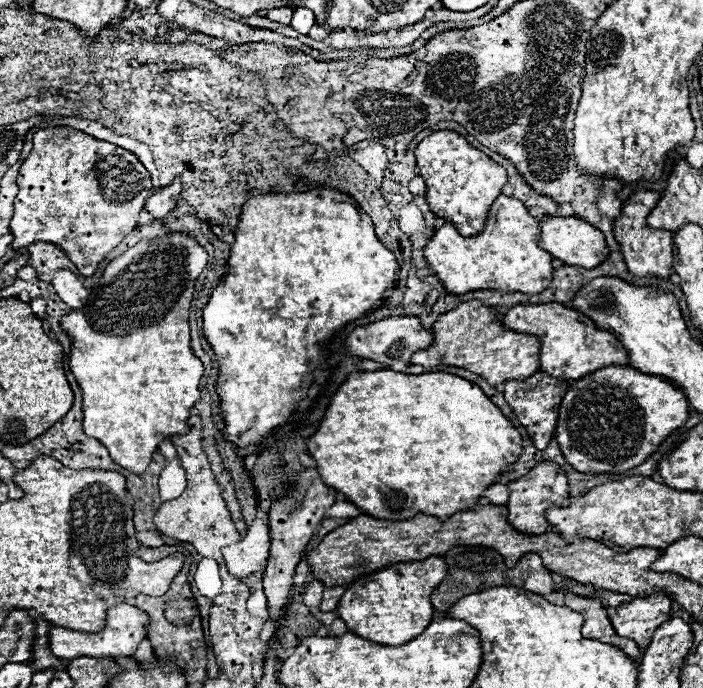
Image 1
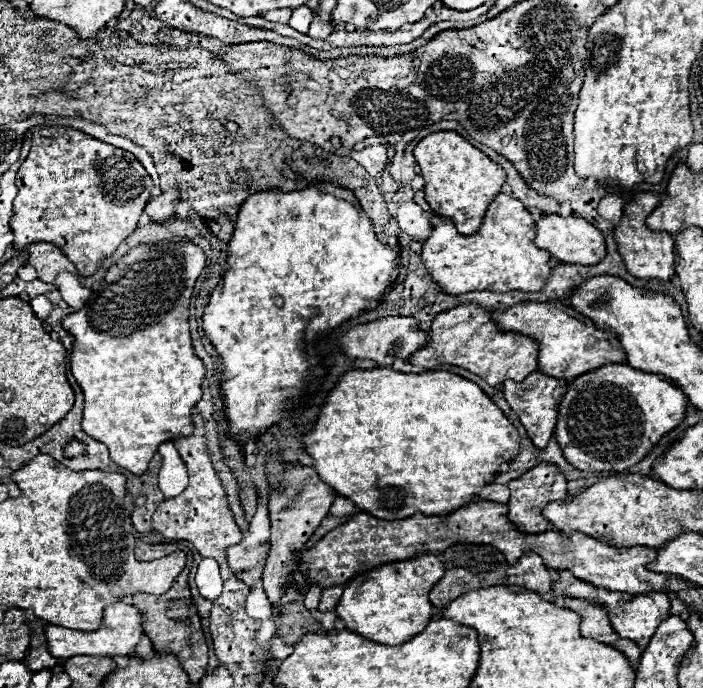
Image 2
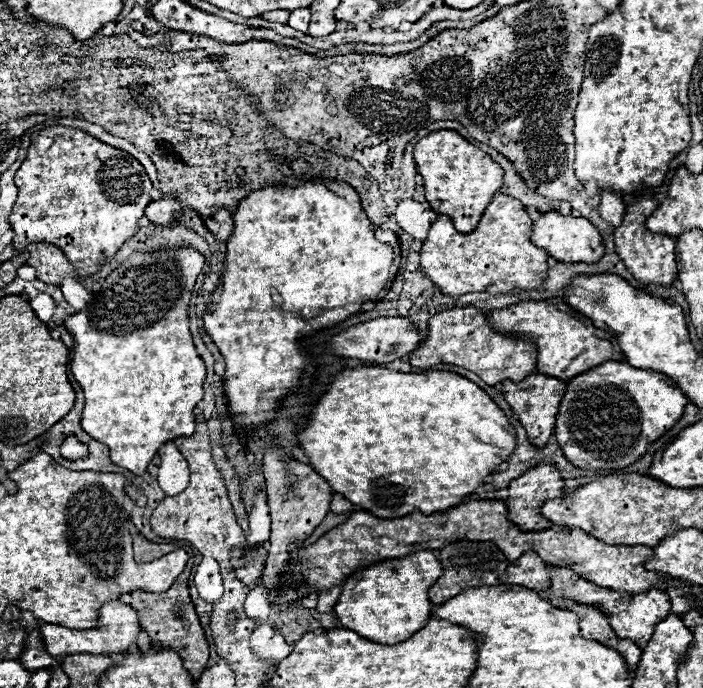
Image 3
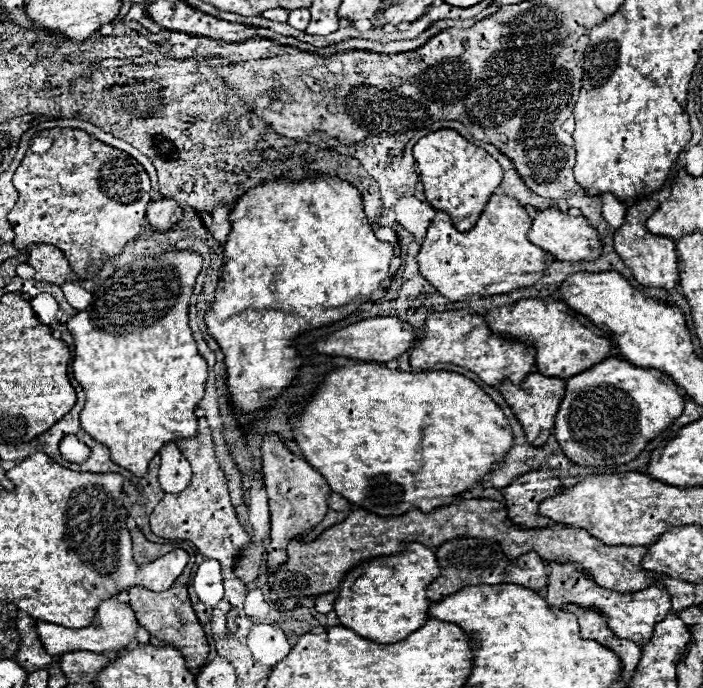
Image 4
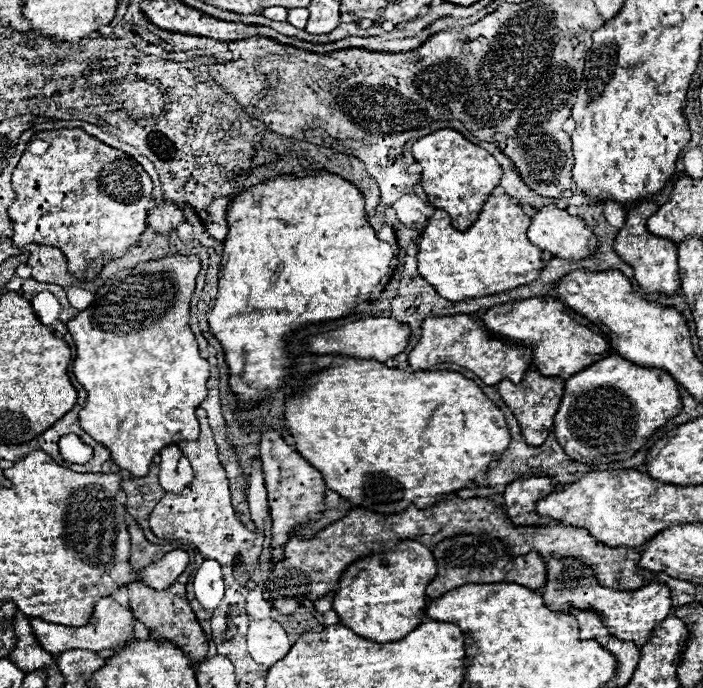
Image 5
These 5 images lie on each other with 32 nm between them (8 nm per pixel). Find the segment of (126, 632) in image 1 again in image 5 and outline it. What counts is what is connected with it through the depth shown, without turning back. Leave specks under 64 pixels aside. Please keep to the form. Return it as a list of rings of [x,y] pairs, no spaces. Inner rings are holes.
[[[104,596],[100,598],[96,604],[94,604],[94,612],[88,620],[88,624],[84,626],[62,626],[62,624],[52,624],[52,622],[46,622],[46,620],[40,620],[40,618],[32,618],[30,620],[30,626],[40,642],[40,646],[58,656],[66,650],[92,650],[92,652],[98,652],[98,650],[114,650],[114,648],[120,648],[120,644],[126,644],[128,640],[134,638],[134,628],[132,628],[132,612],[124,606],[120,606],[116,600],[112,600],[110,596]]]

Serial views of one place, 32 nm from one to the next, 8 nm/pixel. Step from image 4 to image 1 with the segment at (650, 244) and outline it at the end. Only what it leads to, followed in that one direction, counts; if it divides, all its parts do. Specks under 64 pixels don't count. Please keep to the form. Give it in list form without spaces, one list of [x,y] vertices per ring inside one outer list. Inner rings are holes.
[[[638,190],[634,192],[622,206],[620,218],[614,222],[614,236],[620,244],[620,252],[624,256],[624,262],[628,266],[628,272],[634,276],[658,276],[658,278],[670,278],[672,274],[672,232],[668,230],[652,230],[646,226],[648,214],[658,204],[660,194],[650,190]]]

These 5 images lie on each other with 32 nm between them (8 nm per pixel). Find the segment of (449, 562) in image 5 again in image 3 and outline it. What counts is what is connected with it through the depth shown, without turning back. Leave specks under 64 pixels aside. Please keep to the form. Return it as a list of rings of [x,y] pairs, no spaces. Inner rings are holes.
[[[458,540],[452,544],[446,544],[438,550],[438,560],[442,564],[442,576],[432,584],[428,590],[428,596],[432,604],[442,604],[442,600],[448,600],[466,588],[478,588],[478,586],[498,586],[498,584],[518,584],[524,588],[530,588],[534,592],[548,590],[548,568],[542,562],[542,558],[536,552],[522,554],[516,562],[506,560],[502,550],[494,542],[476,542],[476,540]]]

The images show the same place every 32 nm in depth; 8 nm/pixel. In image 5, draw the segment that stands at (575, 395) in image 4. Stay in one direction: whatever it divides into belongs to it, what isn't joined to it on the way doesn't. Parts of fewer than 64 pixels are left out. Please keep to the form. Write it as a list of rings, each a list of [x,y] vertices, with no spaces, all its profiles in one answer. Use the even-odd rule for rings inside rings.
[[[610,354],[566,380],[564,396],[554,416],[554,434],[572,460],[586,464],[616,462],[638,452],[676,412],[680,412],[680,394],[668,372],[644,368],[620,354]]]

